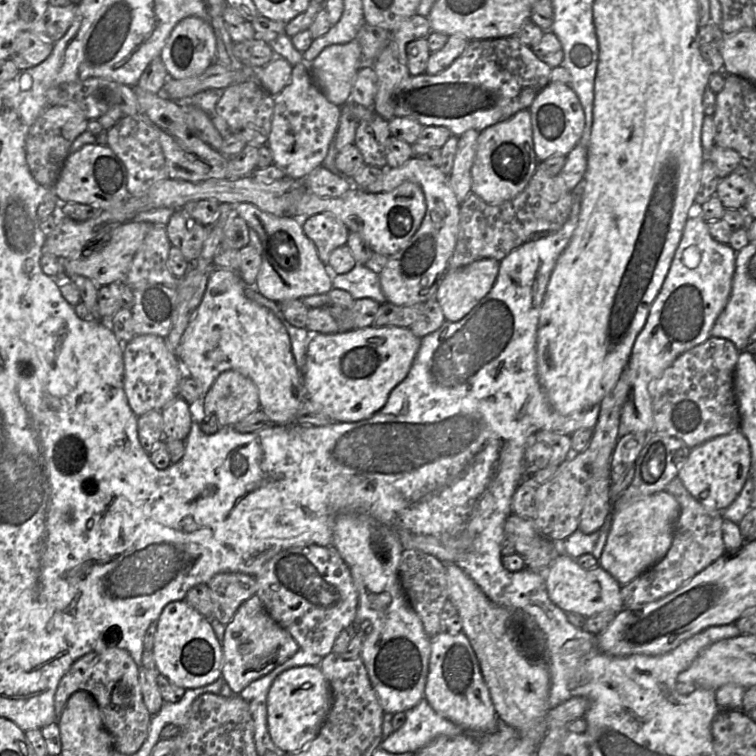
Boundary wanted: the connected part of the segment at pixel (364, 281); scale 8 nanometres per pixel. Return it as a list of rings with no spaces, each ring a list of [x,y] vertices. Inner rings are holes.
[[[358,264],[348,273],[332,276],[332,286],[334,289],[347,291],[353,299],[372,299],[377,303],[387,303],[380,286],[379,275],[367,268],[365,265]]]

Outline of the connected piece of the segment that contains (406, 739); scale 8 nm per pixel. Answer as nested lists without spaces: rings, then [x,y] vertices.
[[[425,698],[405,713],[404,725],[381,743],[380,747],[389,753],[415,753],[439,736],[456,736],[464,732],[440,716]]]

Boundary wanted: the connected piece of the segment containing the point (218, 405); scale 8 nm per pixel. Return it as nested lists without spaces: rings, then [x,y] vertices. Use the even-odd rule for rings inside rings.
[[[233,370],[221,373],[202,399],[204,417],[213,417],[220,427],[232,427],[259,409],[256,385]]]

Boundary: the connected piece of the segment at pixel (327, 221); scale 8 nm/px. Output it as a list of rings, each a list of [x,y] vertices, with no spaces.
[[[315,214],[302,219],[305,235],[314,243],[318,256],[324,264],[328,264],[331,253],[347,245],[349,230],[331,214]]]

